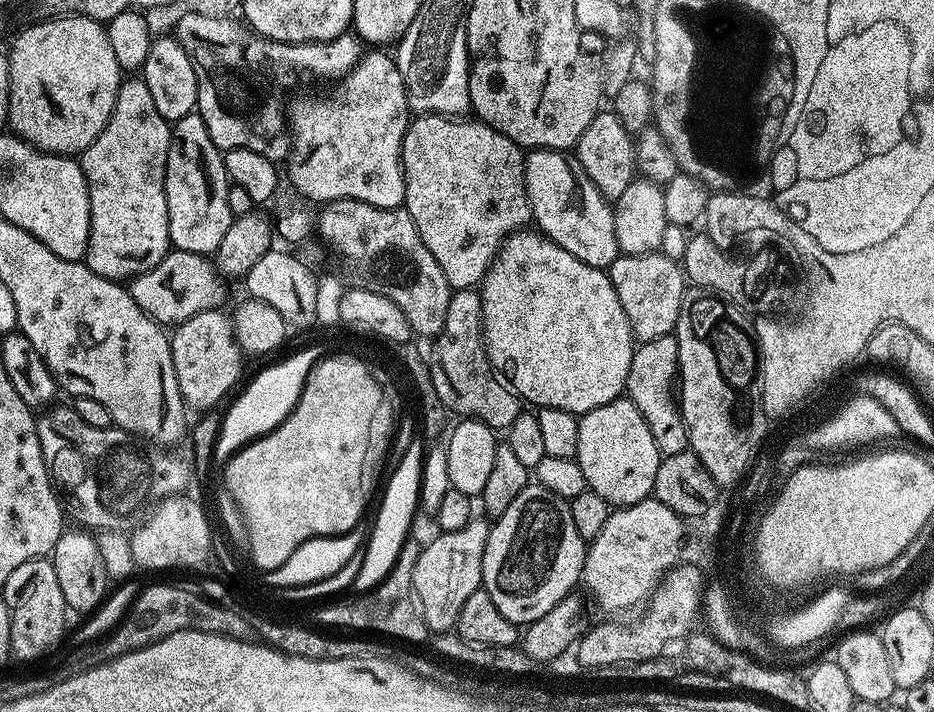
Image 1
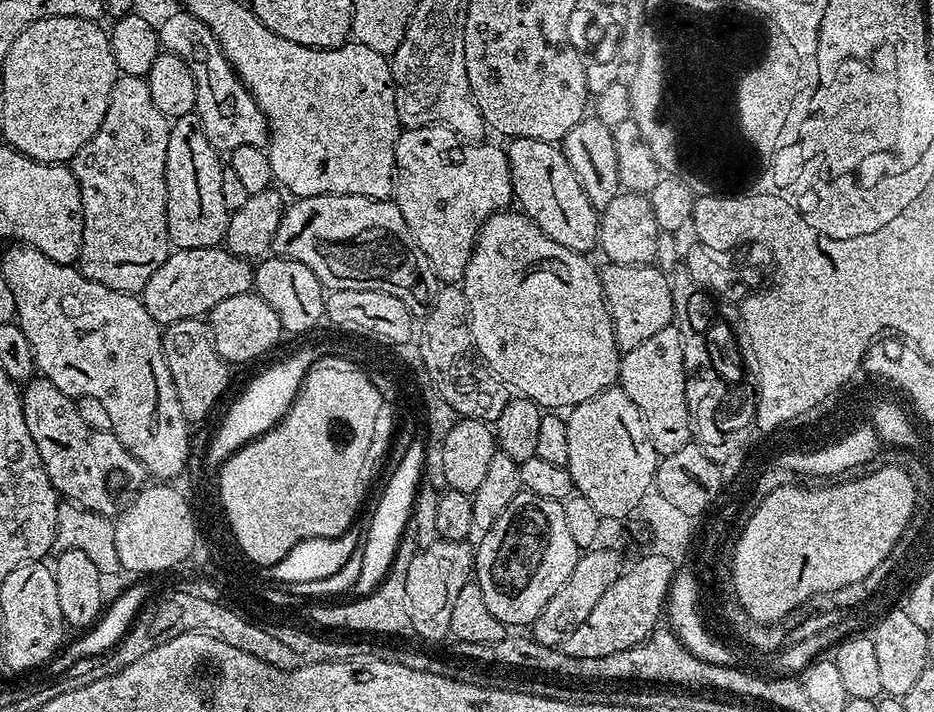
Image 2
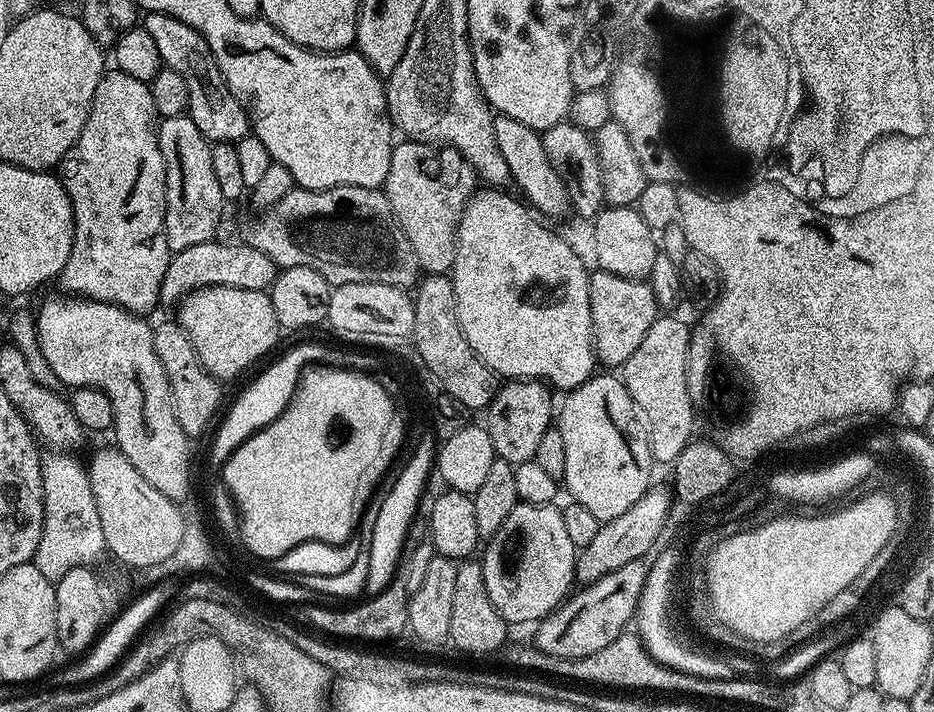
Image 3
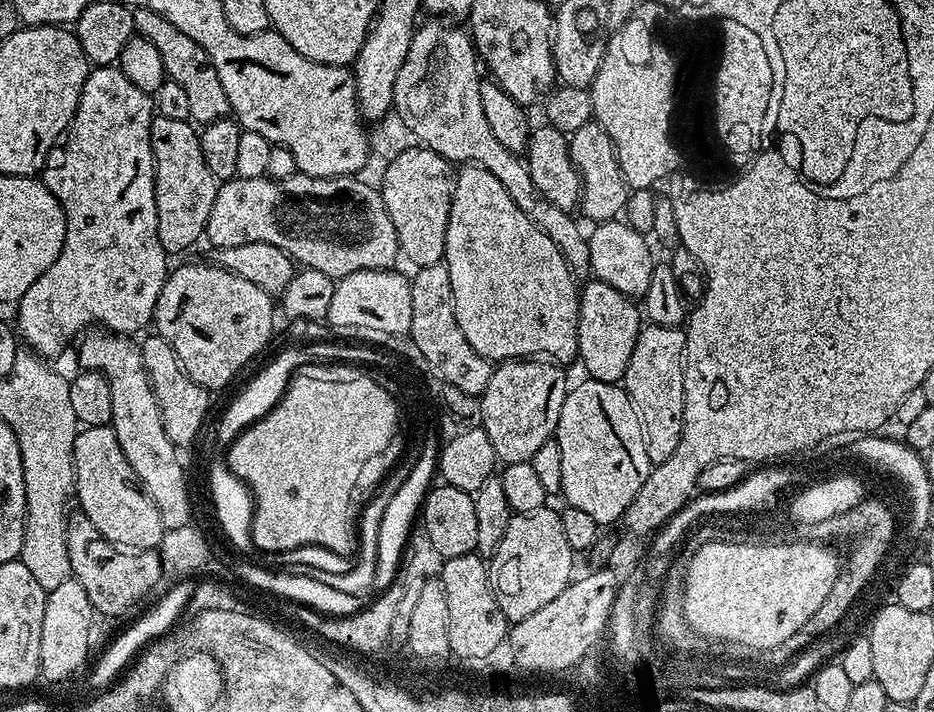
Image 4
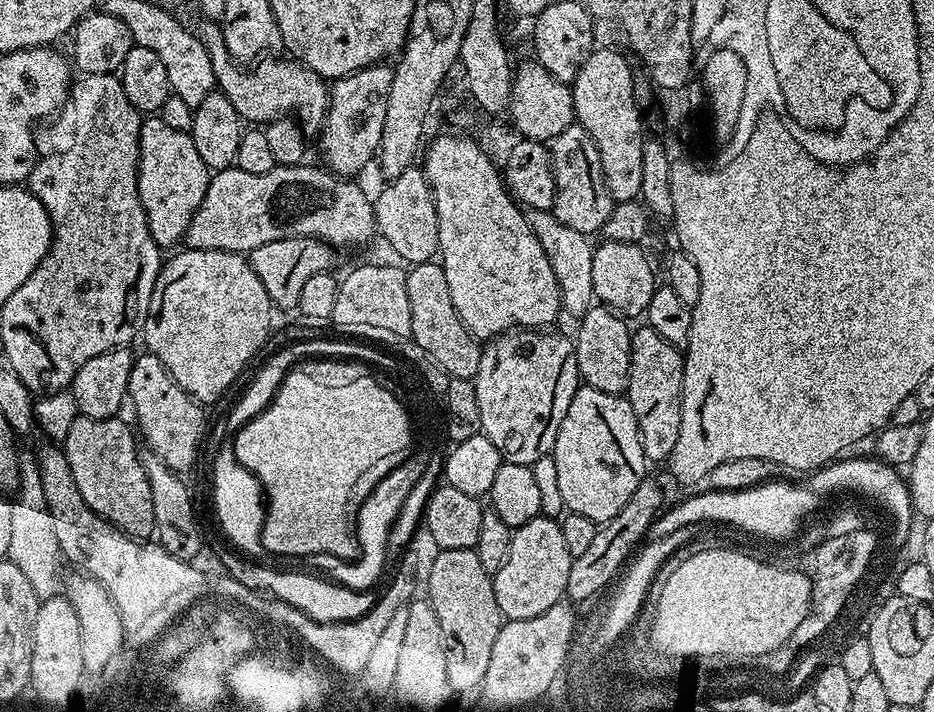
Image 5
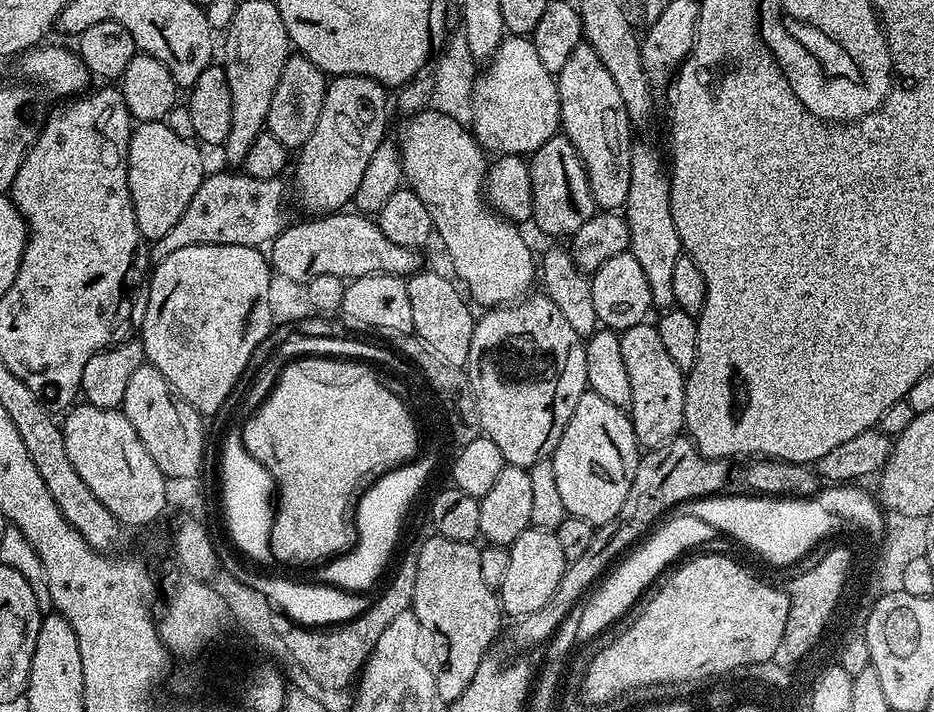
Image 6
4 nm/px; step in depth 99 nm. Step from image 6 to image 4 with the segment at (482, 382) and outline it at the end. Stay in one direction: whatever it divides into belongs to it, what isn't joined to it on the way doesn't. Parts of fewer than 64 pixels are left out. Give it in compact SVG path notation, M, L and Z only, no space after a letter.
M521 358L518 360L506 360L497 363L492 369L492 377L486 386L483 396L479 397L480 403L480 424L482 425L485 434L490 438L490 442L496 451L496 459L501 465L513 464L514 462L529 462L534 454L538 454L538 449L541 448L542 442L553 439L558 426L558 414L562 414L562 402L568 396L570 380L564 377L564 372L559 363L553 362L547 358Z

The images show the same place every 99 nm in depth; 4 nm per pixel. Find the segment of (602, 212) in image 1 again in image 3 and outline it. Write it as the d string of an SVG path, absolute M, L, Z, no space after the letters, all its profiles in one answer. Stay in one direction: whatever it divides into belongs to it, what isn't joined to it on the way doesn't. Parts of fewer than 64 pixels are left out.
M497 115L492 121L494 138L498 142L498 150L502 150L502 158L506 158L506 166L510 166L511 181L518 184L524 193L523 199L541 217L564 216L570 212L568 191L550 158L546 158L546 146L541 133L535 132L530 126L516 122L514 118Z

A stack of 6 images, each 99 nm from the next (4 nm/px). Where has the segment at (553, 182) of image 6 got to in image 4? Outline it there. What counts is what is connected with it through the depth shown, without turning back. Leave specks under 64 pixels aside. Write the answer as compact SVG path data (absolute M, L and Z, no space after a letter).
M595 122L586 126L578 126L578 130L570 133L568 142L570 158L580 171L580 207L579 211L591 222L615 220L625 211L630 189L618 164L614 142L606 130Z

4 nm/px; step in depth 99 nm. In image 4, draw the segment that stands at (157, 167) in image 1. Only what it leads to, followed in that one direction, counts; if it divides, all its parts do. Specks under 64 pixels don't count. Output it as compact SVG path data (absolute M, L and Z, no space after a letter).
M119 66L93 67L82 86L82 98L70 125L70 135L63 141L64 148L62 144L48 154L42 179L62 206L66 238L50 270L22 294L15 320L23 343L41 358L58 355L72 339L75 341L93 326L117 334L133 334L153 323L158 294L170 271L169 253L158 242L156 167L150 138L153 115L153 97L138 90Z

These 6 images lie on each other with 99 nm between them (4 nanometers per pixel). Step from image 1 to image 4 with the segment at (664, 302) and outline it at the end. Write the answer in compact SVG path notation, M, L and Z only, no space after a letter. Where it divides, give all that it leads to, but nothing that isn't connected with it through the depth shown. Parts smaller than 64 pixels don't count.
M595 278L589 279L588 285L580 288L580 313L578 314L578 360L584 363L589 377L598 382L620 384L626 374L626 366L630 366L630 354L634 354L634 342L638 342L638 334L642 327L642 312L637 301L631 296L614 290L614 286L606 286L606 282Z

